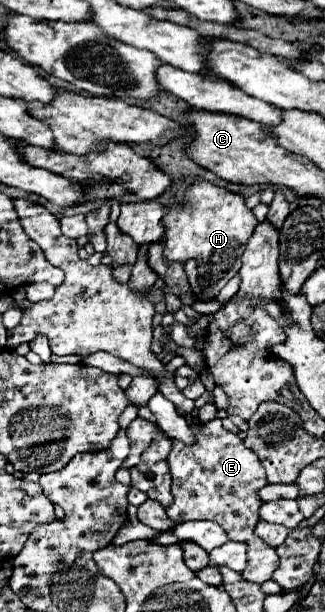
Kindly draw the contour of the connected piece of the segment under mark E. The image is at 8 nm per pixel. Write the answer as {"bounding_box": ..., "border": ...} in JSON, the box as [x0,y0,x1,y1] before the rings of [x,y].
{"bounding_box":[166,418,279,584],"border":[[[214,418],[208,424],[194,424],[192,430],[196,436],[194,446],[172,440],[174,448],[168,456],[168,464],[172,472],[174,504],[166,510],[168,518],[174,522],[210,520],[220,524],[230,540],[248,544],[248,566],[242,576],[256,584],[272,580],[272,574],[279,566],[278,555],[275,548],[264,544],[254,534],[254,526],[258,524],[258,508],[262,506],[256,492],[268,484],[266,470],[262,468],[258,456],[254,456],[254,452],[246,448],[236,434],[224,430],[220,418]]]}

